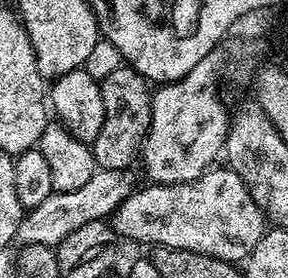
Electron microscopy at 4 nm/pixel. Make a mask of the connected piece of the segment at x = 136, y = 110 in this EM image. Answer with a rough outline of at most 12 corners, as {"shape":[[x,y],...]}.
{"shape":[[134,68],[99,81],[96,165],[130,169],[151,125],[152,85]]}

